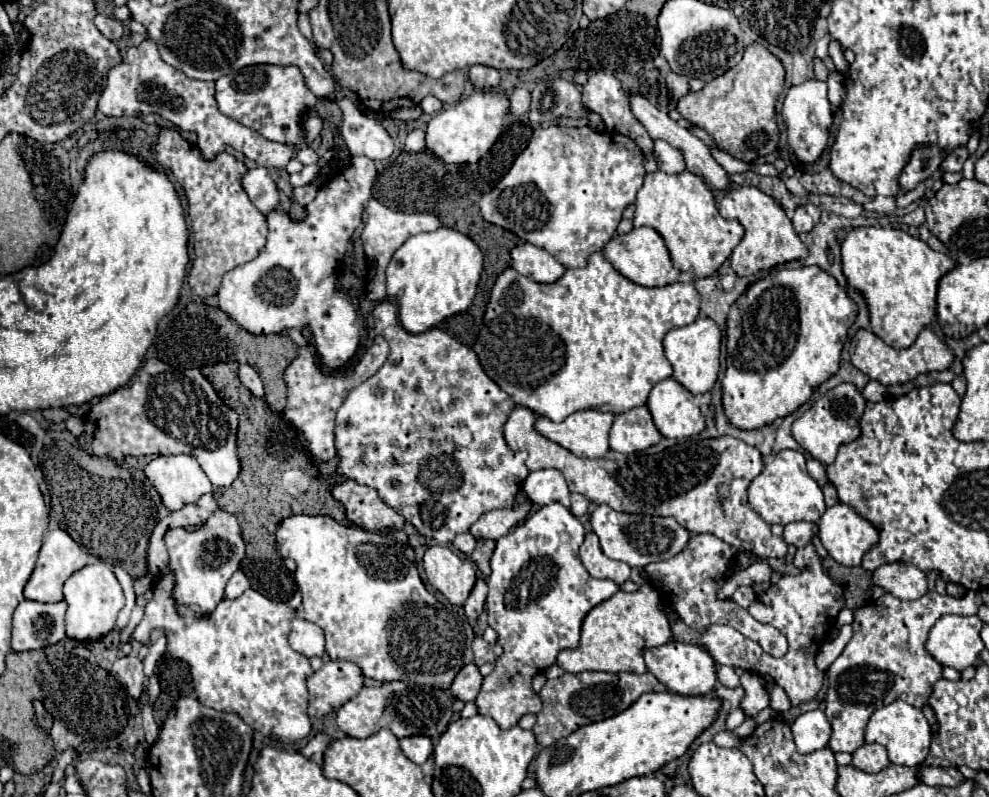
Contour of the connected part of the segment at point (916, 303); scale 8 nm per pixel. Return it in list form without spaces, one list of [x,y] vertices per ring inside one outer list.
[[[860,227],[850,231],[842,241],[842,269],[848,277],[848,283],[866,295],[870,307],[870,331],[878,335],[886,345],[892,345],[896,349],[914,345],[920,331],[932,325],[932,321],[936,319],[938,283],[956,265],[958,263],[950,255],[934,251],[922,239],[892,227]]]

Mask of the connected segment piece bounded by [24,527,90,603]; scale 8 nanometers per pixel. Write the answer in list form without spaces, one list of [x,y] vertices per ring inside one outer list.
[[[60,527],[50,529],[44,535],[44,543],[36,561],[36,569],[30,577],[30,581],[24,587],[24,597],[32,599],[32,601],[44,601],[44,603],[56,603],[62,599],[62,585],[64,581],[78,569],[82,569],[88,563],[90,555],[86,549],[82,549],[66,531],[62,531]]]

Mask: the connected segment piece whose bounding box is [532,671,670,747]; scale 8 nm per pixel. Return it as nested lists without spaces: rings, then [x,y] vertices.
[[[564,673],[558,679],[546,681],[546,685],[540,691],[542,699],[542,711],[536,715],[534,735],[538,745],[548,747],[554,741],[568,737],[576,729],[604,721],[608,717],[614,717],[622,711],[626,711],[640,695],[652,693],[652,691],[670,691],[664,683],[660,683],[652,673]]]

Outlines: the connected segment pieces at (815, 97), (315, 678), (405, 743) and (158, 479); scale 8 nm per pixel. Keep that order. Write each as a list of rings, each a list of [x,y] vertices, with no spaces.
[[[810,79],[810,81],[804,81],[802,85],[792,87],[784,99],[782,117],[788,129],[788,145],[792,147],[794,155],[802,163],[816,161],[828,145],[828,135],[830,135],[830,125],[832,125],[832,109],[828,101],[826,83],[818,79]]]
[[[326,661],[308,677],[308,715],[324,717],[362,689],[362,673],[350,661]]]
[[[404,737],[400,739],[400,747],[404,755],[416,765],[422,765],[434,753],[434,745],[430,737]]]
[[[160,455],[146,469],[146,477],[158,489],[166,509],[176,511],[198,501],[204,493],[212,493],[212,483],[192,455]]]

